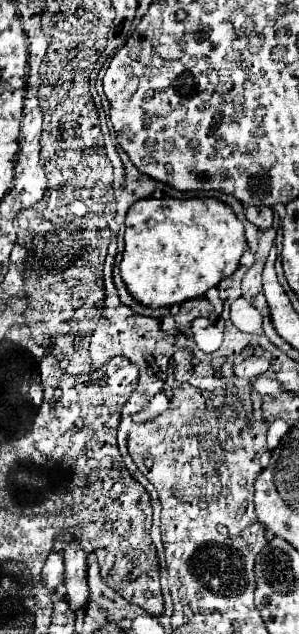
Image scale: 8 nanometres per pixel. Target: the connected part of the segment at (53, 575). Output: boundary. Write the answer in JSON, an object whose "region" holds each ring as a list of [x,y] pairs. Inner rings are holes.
{"region":[[[51,551],[45,565],[43,565],[43,571],[41,571],[41,581],[43,585],[53,593],[57,591],[59,585],[63,585],[63,555],[61,553],[55,553]]]}

